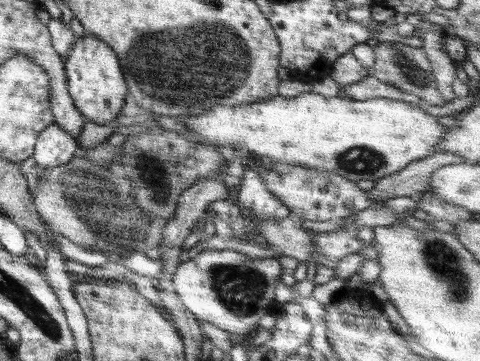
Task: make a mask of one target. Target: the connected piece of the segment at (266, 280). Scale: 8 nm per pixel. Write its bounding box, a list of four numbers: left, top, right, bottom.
[172,249,283,336]

